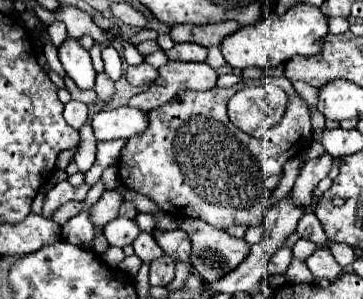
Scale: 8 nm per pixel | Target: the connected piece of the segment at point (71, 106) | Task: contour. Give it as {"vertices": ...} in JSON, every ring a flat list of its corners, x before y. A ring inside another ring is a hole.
{"vertices":[[69,101,65,105,65,121,75,127,75,129,81,129,87,121,87,107,83,107,81,101]]}

